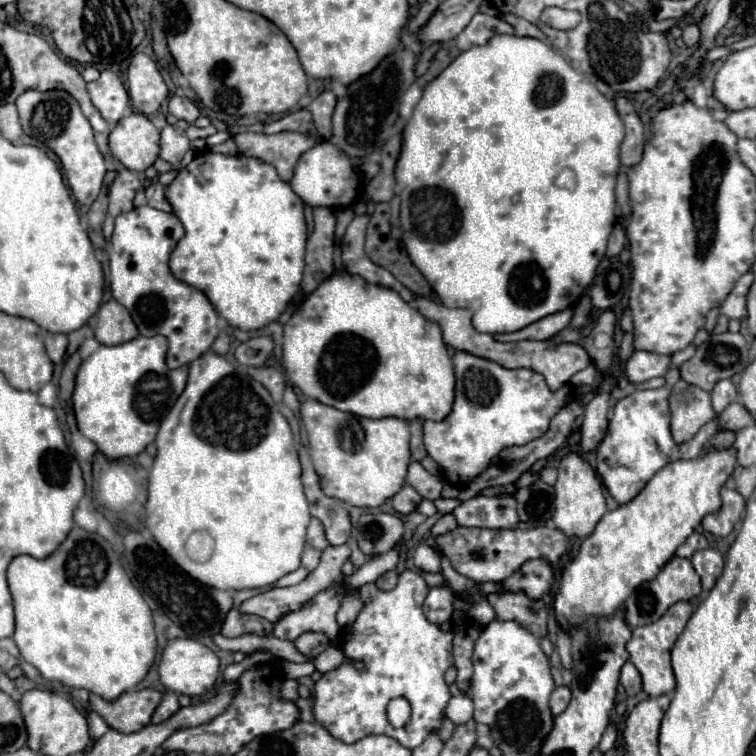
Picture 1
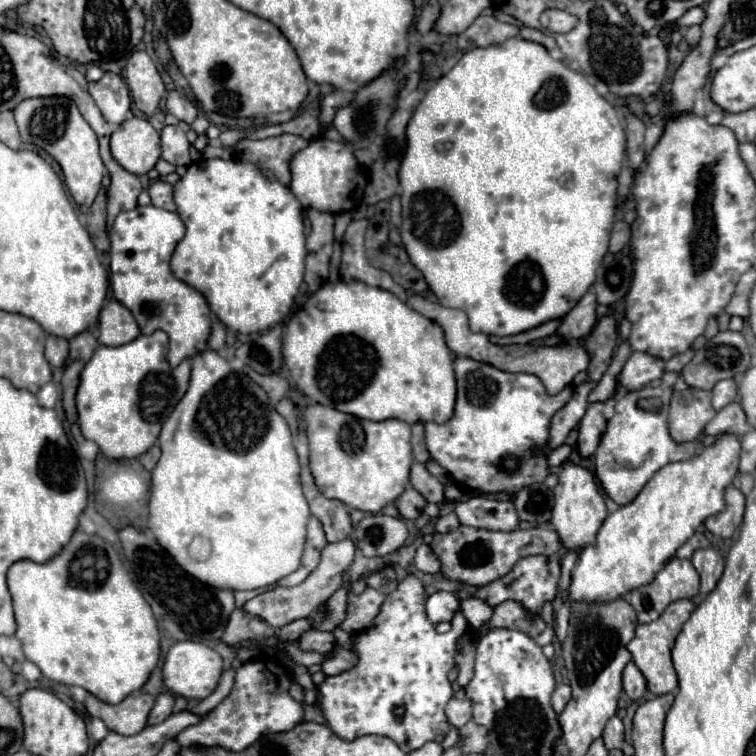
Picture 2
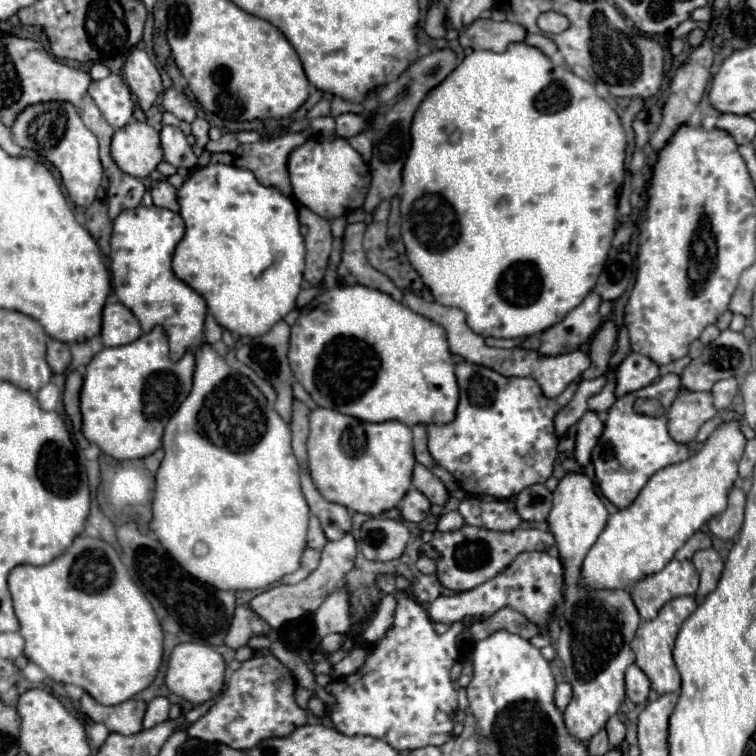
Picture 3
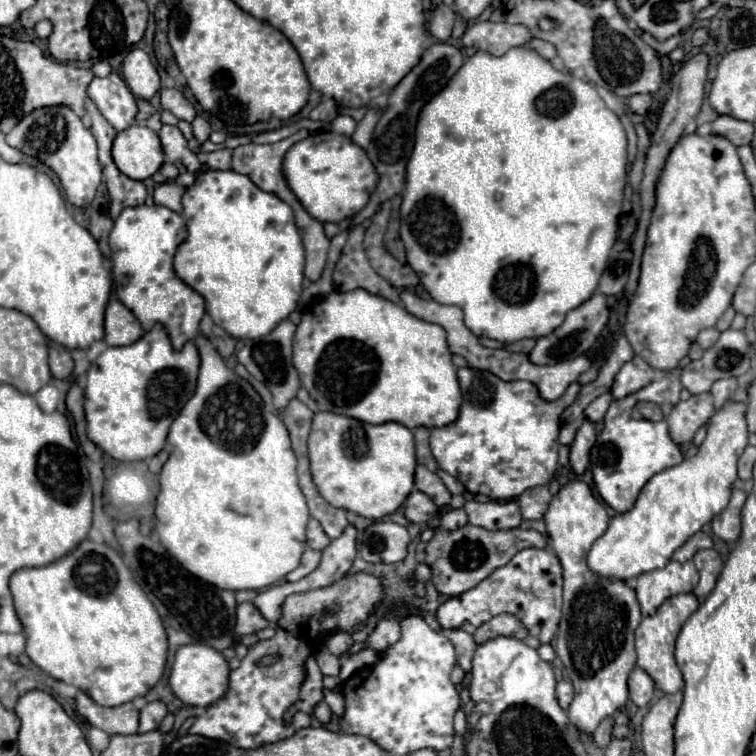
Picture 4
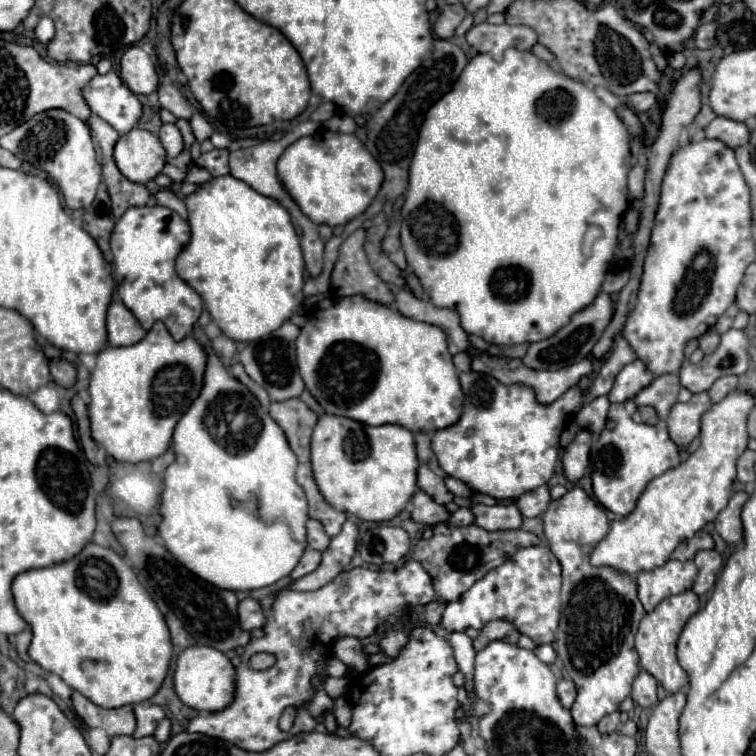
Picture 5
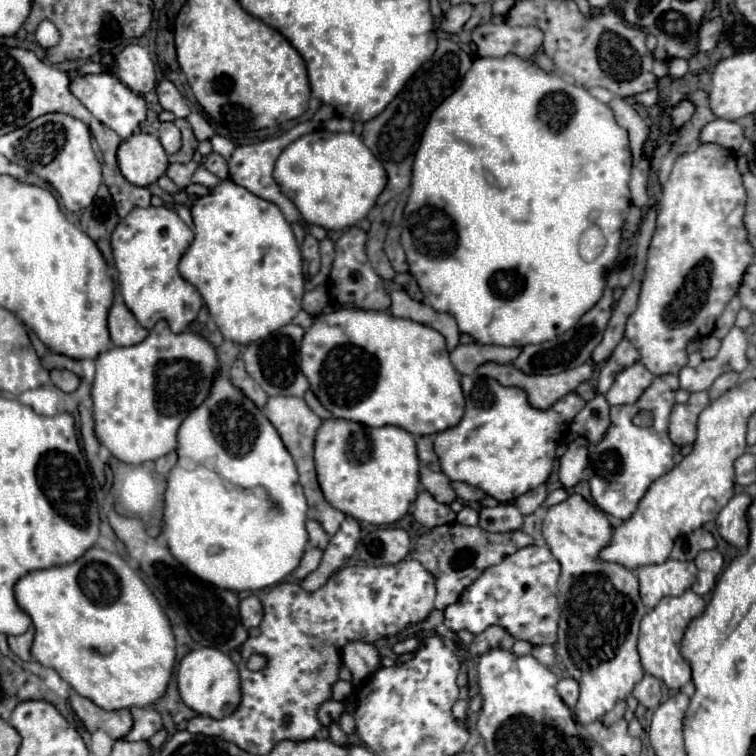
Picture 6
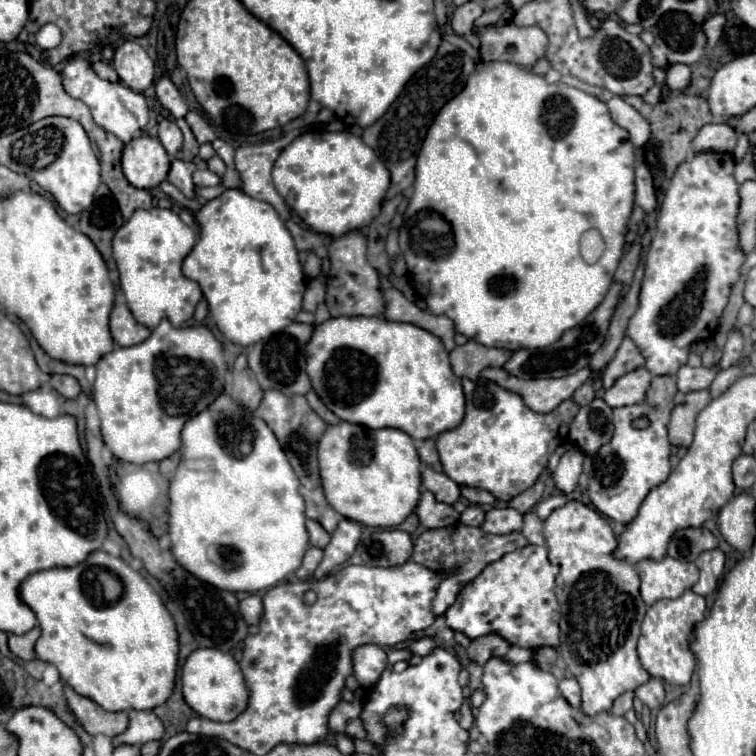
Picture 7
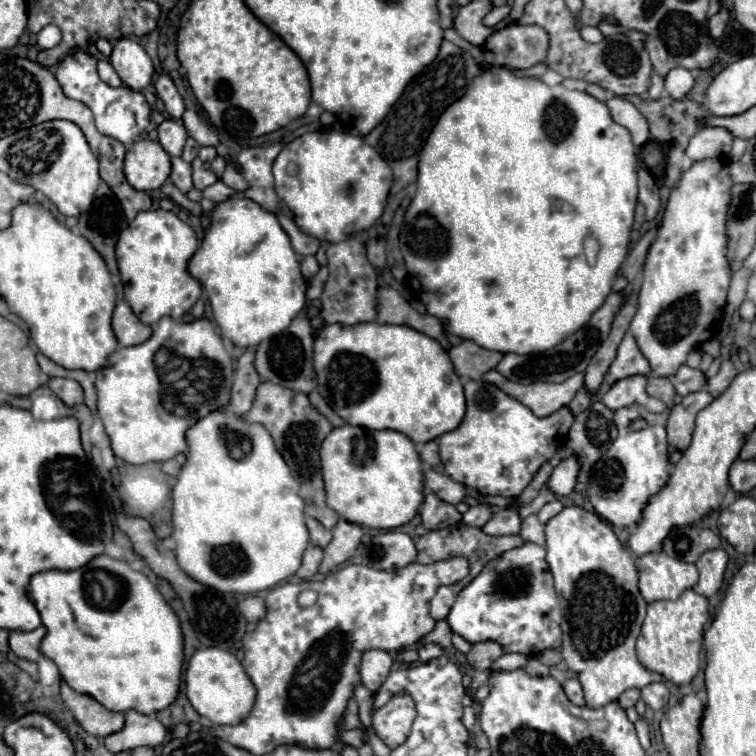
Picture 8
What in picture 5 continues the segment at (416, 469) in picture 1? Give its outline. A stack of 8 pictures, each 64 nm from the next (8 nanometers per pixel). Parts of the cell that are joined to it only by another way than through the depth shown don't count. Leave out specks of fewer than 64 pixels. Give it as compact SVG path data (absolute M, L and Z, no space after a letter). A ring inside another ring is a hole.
M420 464L418 468L418 488L428 492L438 504L448 504L454 498L454 494L444 486L444 478L434 474L426 464Z

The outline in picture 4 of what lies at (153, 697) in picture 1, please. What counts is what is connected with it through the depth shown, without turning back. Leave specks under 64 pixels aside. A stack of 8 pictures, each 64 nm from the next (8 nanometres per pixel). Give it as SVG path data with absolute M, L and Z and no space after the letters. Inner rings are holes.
M78 692L76 694L76 710L92 726L104 730L108 736L136 734L136 730L138 730L138 708L132 702L116 706L116 708L104 708L104 706L98 706L84 692Z

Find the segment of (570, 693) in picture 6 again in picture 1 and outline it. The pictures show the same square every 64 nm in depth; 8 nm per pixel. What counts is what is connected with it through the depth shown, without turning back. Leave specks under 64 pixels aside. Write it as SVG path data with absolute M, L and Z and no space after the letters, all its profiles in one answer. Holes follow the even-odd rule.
M558 686L552 696L550 696L550 708L552 708L552 714L558 716L564 712L564 708L568 706L570 702L570 688L568 686Z

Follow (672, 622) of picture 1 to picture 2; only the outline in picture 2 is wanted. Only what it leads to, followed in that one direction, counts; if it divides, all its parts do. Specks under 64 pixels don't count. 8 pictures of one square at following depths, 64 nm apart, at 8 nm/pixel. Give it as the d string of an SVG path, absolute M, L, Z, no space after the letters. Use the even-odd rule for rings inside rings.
M676 600L676 602L668 604L668 608L662 612L662 616L658 620L648 622L648 624L638 624L636 636L628 642L628 650L634 658L634 664L646 676L648 690L652 694L668 694L668 692L674 692L678 688L678 678L676 678L676 670L672 666L670 650L674 646L674 640L676 640L680 628L684 626L684 622L692 614L692 610L694 610L692 600Z

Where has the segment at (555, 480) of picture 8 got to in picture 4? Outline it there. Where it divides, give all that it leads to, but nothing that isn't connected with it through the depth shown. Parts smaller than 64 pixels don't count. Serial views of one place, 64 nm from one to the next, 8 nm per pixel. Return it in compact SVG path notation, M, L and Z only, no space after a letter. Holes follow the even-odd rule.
M584 420L580 430L576 432L574 442L570 444L570 468L574 474L582 474L590 462L590 448L596 442L596 424Z

